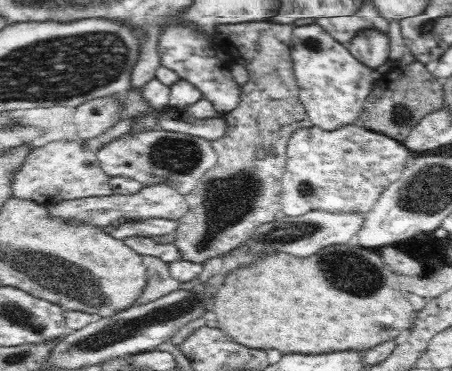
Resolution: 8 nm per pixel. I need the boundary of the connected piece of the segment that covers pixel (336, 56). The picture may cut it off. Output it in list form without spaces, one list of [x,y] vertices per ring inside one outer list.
[[[318,24],[293,28],[290,54],[297,88],[295,93],[312,126],[331,130],[353,125],[375,90],[381,74],[359,62],[348,51],[346,44],[336,41]]]

